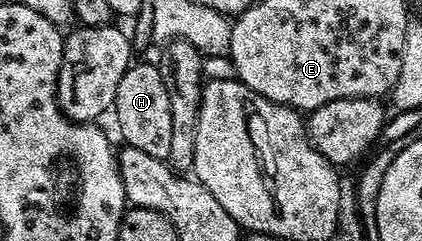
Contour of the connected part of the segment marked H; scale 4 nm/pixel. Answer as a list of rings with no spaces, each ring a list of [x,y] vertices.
[[[132,62],[117,85],[117,97],[113,116],[119,122],[122,142],[133,149],[142,149],[149,157],[166,161],[169,157],[169,136],[172,134],[172,114],[170,112],[169,89],[154,62]]]

